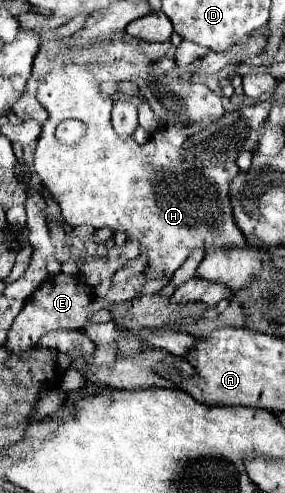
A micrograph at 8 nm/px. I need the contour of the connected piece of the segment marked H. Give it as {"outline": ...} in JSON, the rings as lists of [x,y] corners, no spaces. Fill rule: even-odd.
{"outline":[[[80,65],[50,73],[38,87],[38,101],[50,117],[36,145],[34,169],[58,201],[68,225],[108,227],[138,241],[142,255],[148,259],[144,271],[148,279],[172,275],[196,247],[228,249],[228,235],[234,235],[230,181],[238,173],[236,163],[208,171],[188,171],[180,159],[182,143],[214,123],[210,122],[214,115],[208,113],[218,113],[218,105],[208,107],[208,101],[204,101],[204,107],[198,107],[198,115],[206,121],[204,125],[162,127],[144,145],[138,145],[132,137],[120,137],[114,131],[110,123],[112,97],[102,95],[100,83]],[[64,119],[80,119],[88,125],[88,133],[80,143],[62,145],[56,141],[54,129]]]}

